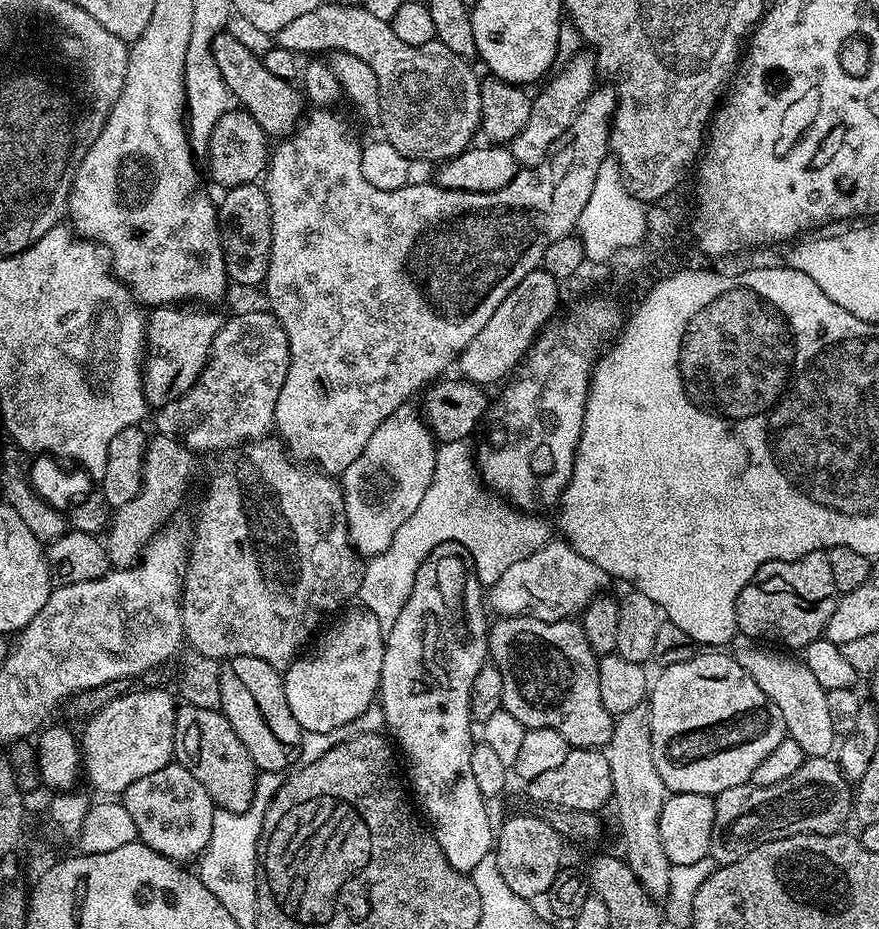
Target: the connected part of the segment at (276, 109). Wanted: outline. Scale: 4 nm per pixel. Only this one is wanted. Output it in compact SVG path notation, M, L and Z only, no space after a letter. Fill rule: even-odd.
M221 30L212 39L212 53L214 62L218 62L218 70L222 70L222 78L235 103L237 100L240 103L237 105L248 112L269 137L283 138L296 131L306 112L306 100L301 89L293 81L283 80L270 74L263 59L257 53L255 56L238 37L231 36L228 30Z

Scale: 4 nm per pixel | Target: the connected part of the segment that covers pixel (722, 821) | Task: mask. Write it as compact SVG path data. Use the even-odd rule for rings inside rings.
M809 756L790 778L775 786L730 786L716 797L714 830L710 855L717 865L738 862L750 850L771 840L798 834L822 834L841 831L854 812L854 788L839 763L828 756Z

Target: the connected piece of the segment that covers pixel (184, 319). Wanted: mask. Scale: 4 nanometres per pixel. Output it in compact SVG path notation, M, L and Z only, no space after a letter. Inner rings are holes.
M156 306L151 309L152 321L146 324L146 359L142 364L142 375L144 396L153 409L159 410L182 398L207 366L212 343L222 323L222 316L212 311L216 310L205 310L200 306Z

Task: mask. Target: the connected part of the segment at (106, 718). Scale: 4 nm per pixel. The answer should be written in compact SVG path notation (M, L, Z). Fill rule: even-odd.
M144 688L141 692L131 690L115 698L114 702L92 716L87 721L84 736L82 732L82 770L86 780L98 791L105 792L105 797L116 798L126 790L126 786L130 786L130 782L138 782L138 778L146 778L146 774L154 774L154 770L162 770L162 766L173 763L177 707L177 701L172 701L170 693L160 688Z

